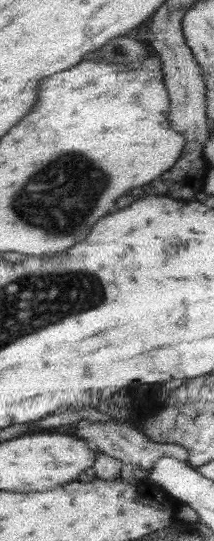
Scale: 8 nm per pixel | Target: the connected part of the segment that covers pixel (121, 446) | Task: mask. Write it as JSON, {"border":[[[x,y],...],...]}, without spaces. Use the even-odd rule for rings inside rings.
{"border":[[[81,419],[72,426],[77,438],[83,439],[91,445],[95,451],[99,451],[106,456],[117,458],[121,464],[136,464],[143,471],[150,470],[153,463],[163,456],[175,458],[180,462],[185,462],[188,458],[188,451],[174,443],[157,443],[147,439],[138,428],[134,428],[131,421],[88,421]]]}

